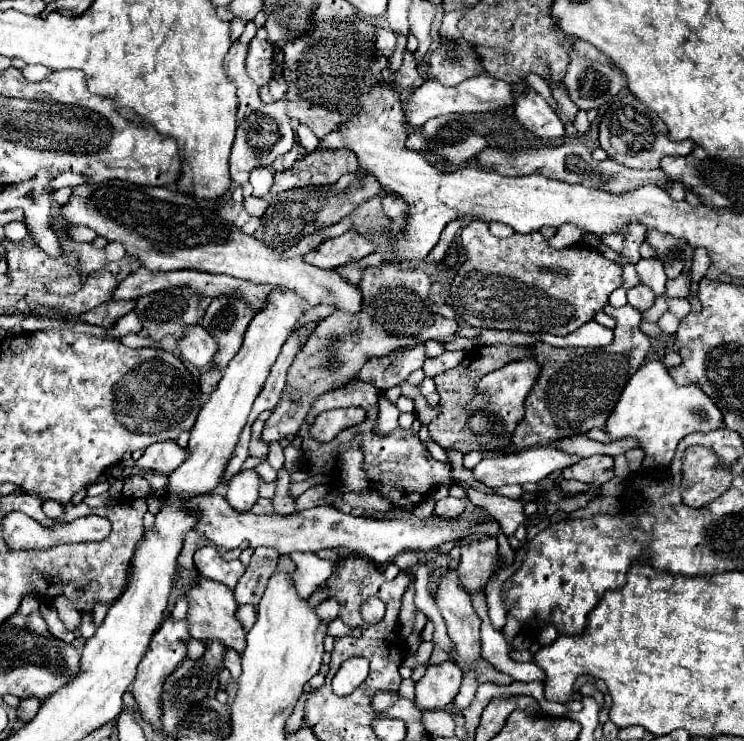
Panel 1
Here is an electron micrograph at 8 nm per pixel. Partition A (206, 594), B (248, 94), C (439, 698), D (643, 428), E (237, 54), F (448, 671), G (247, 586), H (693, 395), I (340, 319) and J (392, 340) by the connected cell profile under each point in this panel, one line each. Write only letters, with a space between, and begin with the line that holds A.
A
B E
C F
D H
G
I J

